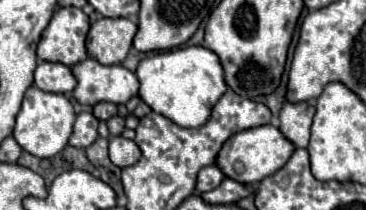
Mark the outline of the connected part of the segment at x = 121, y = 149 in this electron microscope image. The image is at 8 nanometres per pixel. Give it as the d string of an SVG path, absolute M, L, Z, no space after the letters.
M111 136L109 138L109 158L115 166L127 168L133 166L139 160L141 152L133 140L127 140L123 136Z

